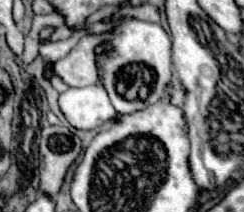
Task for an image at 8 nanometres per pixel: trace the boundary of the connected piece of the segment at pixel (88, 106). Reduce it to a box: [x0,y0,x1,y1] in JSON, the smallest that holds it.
[58,85,116,129]

